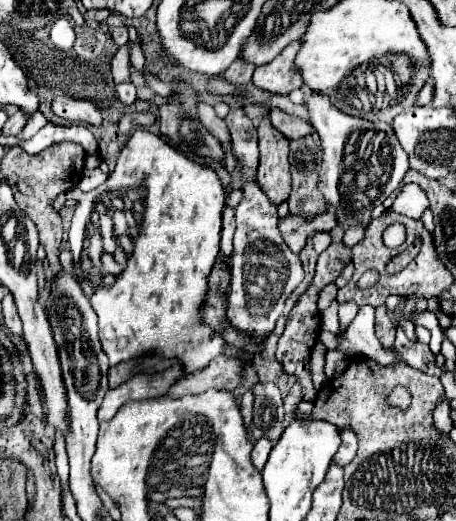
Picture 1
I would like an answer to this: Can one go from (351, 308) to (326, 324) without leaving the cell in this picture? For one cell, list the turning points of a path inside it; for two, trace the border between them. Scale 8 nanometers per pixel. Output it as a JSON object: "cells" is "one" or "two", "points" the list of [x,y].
{"cells":"two","points":[[339,305],[339,334]]}

